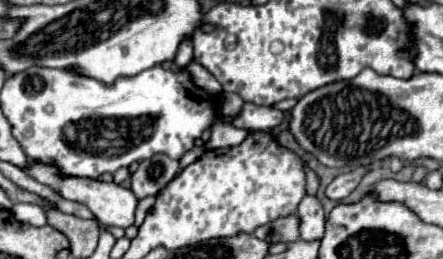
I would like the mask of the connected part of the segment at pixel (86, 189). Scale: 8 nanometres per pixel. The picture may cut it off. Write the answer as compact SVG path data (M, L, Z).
M29 161L29 165L25 167L25 173L33 179L37 179L39 183L51 187L53 191L57 191L63 199L69 201L77 201L83 203L91 209L91 213L103 223L103 225L115 225L115 227L129 227L133 225L135 219L135 207L137 207L137 197L131 193L131 189L125 189L123 185L117 183L105 183L99 179L89 179L89 177L73 177L73 175L63 175L61 169L57 165L51 163L43 163L43 161Z

